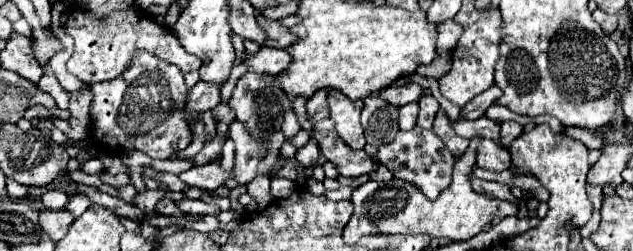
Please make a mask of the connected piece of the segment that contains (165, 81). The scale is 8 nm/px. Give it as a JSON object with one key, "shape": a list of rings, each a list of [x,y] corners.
{"shape":[[[139,49],[131,65],[115,79],[91,85],[91,139],[101,147],[139,149],[153,159],[171,159],[193,141],[185,121],[189,87],[183,73],[167,61]]]}

